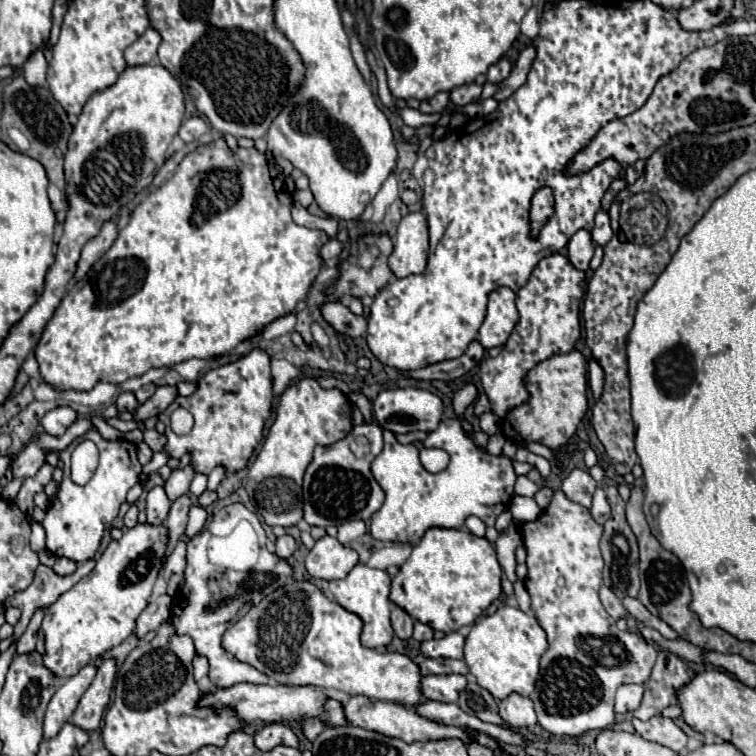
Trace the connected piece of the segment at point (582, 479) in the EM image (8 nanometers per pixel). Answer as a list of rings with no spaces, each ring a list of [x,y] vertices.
[[[573,469],[561,485],[561,491],[567,495],[567,499],[583,507],[591,507],[591,497],[595,489],[597,489],[597,481],[587,471],[581,469]]]

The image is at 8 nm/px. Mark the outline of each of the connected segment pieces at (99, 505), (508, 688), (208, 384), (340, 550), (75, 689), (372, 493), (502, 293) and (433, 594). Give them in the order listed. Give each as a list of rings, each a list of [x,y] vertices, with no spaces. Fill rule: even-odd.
[[[87,431],[87,435],[75,439],[75,443],[71,443],[67,449],[61,451],[61,461],[65,463],[63,481],[59,485],[57,495],[51,499],[47,507],[45,521],[41,523],[47,535],[47,549],[59,557],[67,557],[73,561],[87,561],[97,553],[107,525],[119,515],[119,507],[125,501],[127,491],[139,481],[141,463],[137,461],[137,447],[135,443],[129,443],[125,439],[107,441],[97,431]],[[81,439],[91,439],[101,453],[97,471],[87,485],[73,483],[69,473],[71,451]]]
[[[501,605],[493,615],[483,617],[477,621],[467,637],[465,643],[465,663],[469,665],[471,673],[475,675],[479,687],[487,689],[495,699],[505,699],[511,693],[519,693],[523,697],[529,697],[535,689],[535,681],[539,675],[539,659],[547,651],[547,635],[541,629],[539,621],[533,615],[523,613],[519,607]]]
[[[255,347],[251,353],[239,357],[237,361],[211,369],[199,379],[197,385],[197,393],[191,397],[177,397],[171,407],[167,407],[167,411],[159,413],[159,419],[167,425],[165,451],[171,457],[191,453],[191,463],[195,465],[197,473],[209,475],[217,465],[223,465],[231,471],[241,471],[263,439],[265,421],[269,419],[273,407],[269,355],[263,349]],[[177,407],[191,409],[191,415],[195,419],[195,425],[187,435],[175,435],[169,427],[169,415]]]
[[[325,535],[305,557],[305,569],[315,579],[345,579],[357,561],[359,555],[351,547],[345,547],[335,537]]]
[[[87,665],[77,675],[69,677],[57,687],[43,717],[43,739],[55,737],[61,731],[63,723],[71,719],[83,691],[87,691],[87,687],[91,685],[91,679],[95,679],[95,671],[97,671],[95,665]]]
[[[375,423],[369,425],[357,425],[351,429],[351,433],[327,447],[315,447],[313,461],[309,463],[305,471],[305,481],[303,481],[303,511],[305,511],[305,521],[309,525],[317,527],[329,527],[329,525],[341,525],[347,519],[363,519],[369,521],[371,515],[383,505],[385,493],[375,481],[369,465],[371,461],[381,453],[383,449],[383,437],[381,429]],[[353,435],[365,435],[369,443],[369,451],[363,457],[353,455],[349,449],[349,443]]]
[[[499,287],[489,295],[487,315],[479,329],[479,343],[485,349],[503,345],[515,323],[519,321],[519,313],[515,307],[515,293],[509,287]]]
[[[429,529],[423,539],[413,547],[409,559],[393,577],[391,601],[403,607],[413,619],[429,625],[435,631],[451,633],[463,625],[471,625],[497,597],[501,595],[501,565],[495,547],[485,537],[475,537],[459,529]]]

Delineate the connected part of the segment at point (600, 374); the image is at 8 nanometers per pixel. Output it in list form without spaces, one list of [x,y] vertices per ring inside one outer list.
[[[591,357],[591,359],[589,359],[589,385],[591,385],[591,391],[593,391],[593,397],[595,397],[595,399],[601,397],[603,377],[605,377],[603,367],[599,367],[599,363]]]

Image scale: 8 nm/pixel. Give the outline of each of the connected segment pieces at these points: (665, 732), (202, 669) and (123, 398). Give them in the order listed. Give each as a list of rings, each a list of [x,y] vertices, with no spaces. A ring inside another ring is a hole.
[[[655,715],[651,717],[649,721],[639,721],[635,717],[629,717],[635,731],[647,739],[647,741],[653,741],[653,743],[659,743],[663,747],[669,747],[673,751],[685,751],[685,745],[687,745],[687,735],[673,723],[673,719],[669,717],[663,717],[663,715]]]
[[[195,657],[195,659],[193,659],[193,675],[195,675],[195,683],[199,683],[199,687],[201,687],[203,691],[213,691],[213,689],[221,688],[209,683],[207,671],[209,671],[207,659],[205,659],[205,657]]]
[[[121,393],[119,397],[117,397],[117,409],[121,411],[121,413],[135,413],[137,411],[137,407],[139,407],[139,403],[137,403],[137,399],[135,399],[135,395],[133,393]]]

